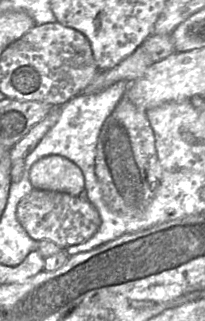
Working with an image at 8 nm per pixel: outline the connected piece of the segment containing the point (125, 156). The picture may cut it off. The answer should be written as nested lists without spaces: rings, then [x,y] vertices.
[[[125,94],[105,120],[97,140],[95,172],[103,200],[110,210],[128,216],[144,211],[154,198],[161,181],[155,135],[146,112],[132,103]]]

